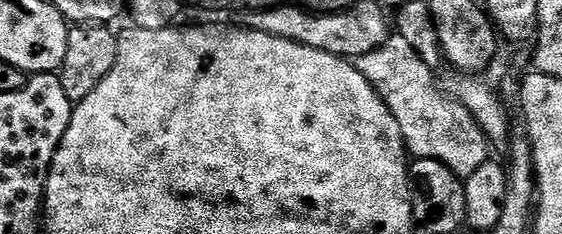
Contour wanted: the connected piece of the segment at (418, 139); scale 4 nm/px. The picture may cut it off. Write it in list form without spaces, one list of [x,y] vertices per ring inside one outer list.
[[[389,35],[382,46],[360,55],[354,63],[394,114],[402,131],[405,151],[413,159],[440,161],[465,180],[490,158],[490,145],[476,119],[441,90],[434,78],[435,71],[422,61],[406,38]]]

